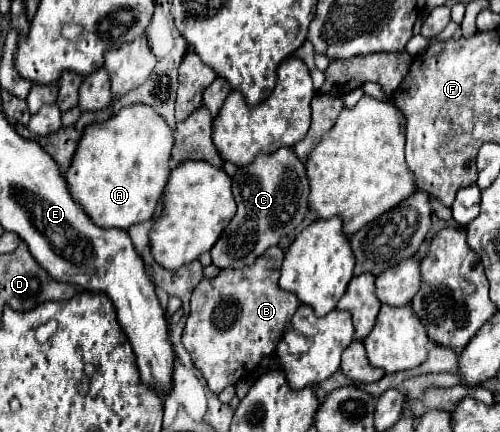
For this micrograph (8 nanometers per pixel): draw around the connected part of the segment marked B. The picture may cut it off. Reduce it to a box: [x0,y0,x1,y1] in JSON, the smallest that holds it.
[183,246,299,394]

